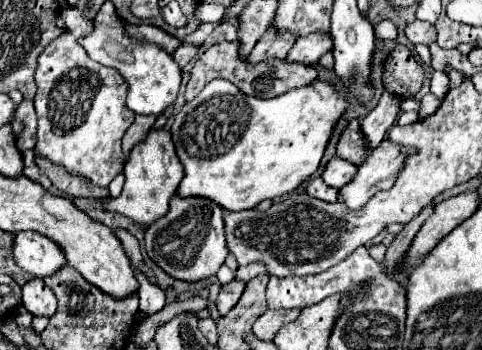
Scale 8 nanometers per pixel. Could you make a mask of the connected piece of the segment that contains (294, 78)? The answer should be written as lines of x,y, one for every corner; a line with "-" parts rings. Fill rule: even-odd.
222,41
212,45
208,51
204,51
196,65
190,71
190,81
186,85
185,100
191,101
204,89
206,83
210,83
212,79
222,77
232,81
244,95
252,95
252,97
260,97
260,99
270,99
270,97
278,97
290,89
296,87
304,87
308,83
312,83
312,79
318,77
318,71
314,65
302,65
302,63
292,63
286,59
264,59
260,63
248,63
248,59
240,57
240,43
238,41

